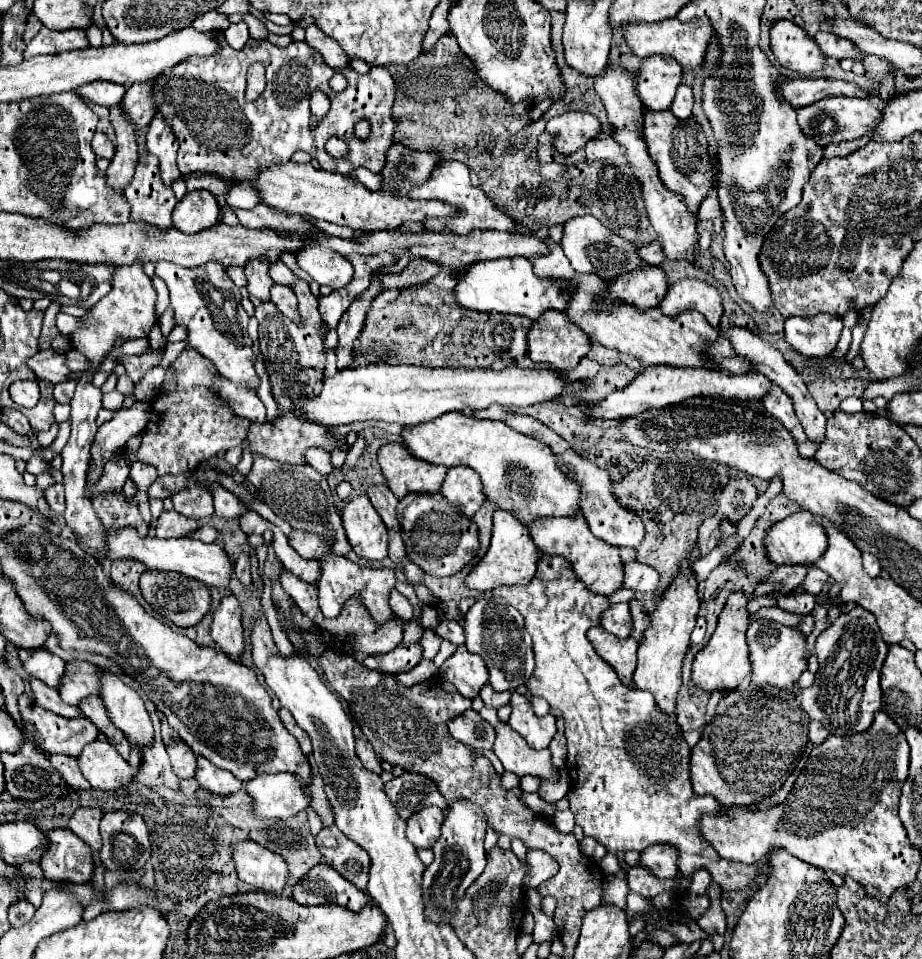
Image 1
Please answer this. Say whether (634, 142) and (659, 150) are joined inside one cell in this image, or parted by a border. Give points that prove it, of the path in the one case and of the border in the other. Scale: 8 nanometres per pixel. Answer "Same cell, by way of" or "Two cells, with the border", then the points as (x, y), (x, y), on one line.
Two cells, with the border (646, 109), (643, 120), (643, 132), (644, 139), (648, 144), (648, 153), (656, 162), (660, 179), (664, 183), (665, 188), (677, 193), (683, 200)

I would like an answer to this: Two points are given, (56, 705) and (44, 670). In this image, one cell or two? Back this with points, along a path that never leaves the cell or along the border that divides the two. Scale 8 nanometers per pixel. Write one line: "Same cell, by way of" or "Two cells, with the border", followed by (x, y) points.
Two cells, with the border (31, 676), (37, 677), (38, 679), (40, 679), (40, 681), (42, 681), (42, 683), (48, 685), (48, 687), (53, 687), (54, 689), (58, 690)

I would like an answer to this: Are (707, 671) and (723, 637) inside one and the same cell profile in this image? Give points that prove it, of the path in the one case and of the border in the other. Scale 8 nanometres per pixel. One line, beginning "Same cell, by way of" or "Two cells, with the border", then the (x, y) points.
Same cell, by way of (716, 654)

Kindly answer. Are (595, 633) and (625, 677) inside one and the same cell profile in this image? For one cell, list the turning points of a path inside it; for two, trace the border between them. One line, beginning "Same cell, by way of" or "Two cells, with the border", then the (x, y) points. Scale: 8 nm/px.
Same cell, by way of (614, 650)

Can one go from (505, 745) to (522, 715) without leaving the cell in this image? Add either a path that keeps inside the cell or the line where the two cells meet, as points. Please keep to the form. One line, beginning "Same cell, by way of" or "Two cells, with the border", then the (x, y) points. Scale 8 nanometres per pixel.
Two cells, with the border (507, 723), (517, 734), (520, 734), (526, 740), (526, 743), (529, 745), (529, 748), (534, 748), (537, 750), (549, 748)

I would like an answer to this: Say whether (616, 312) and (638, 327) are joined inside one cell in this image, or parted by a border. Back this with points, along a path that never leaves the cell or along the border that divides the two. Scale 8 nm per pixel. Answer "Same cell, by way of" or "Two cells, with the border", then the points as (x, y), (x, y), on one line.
Same cell, by way of (627, 321)

